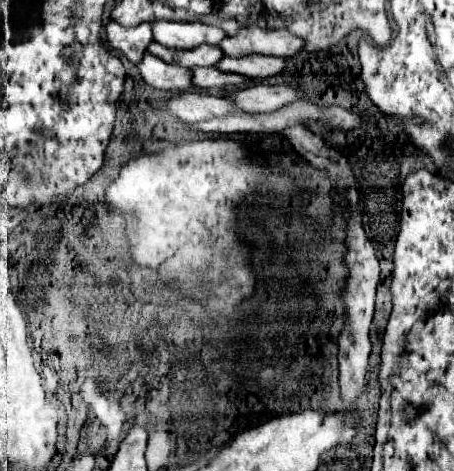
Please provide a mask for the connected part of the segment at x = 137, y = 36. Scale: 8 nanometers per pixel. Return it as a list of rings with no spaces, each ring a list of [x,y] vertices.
[[[108,22],[104,30],[106,30],[108,46],[124,54],[134,64],[140,62],[146,46],[152,42],[152,30],[150,30],[150,24],[146,22],[132,28],[126,28],[118,22]]]

